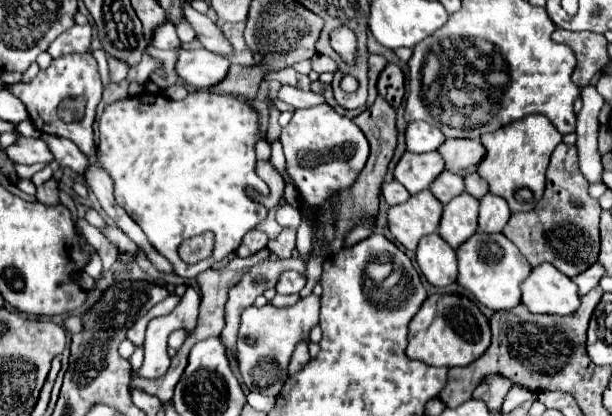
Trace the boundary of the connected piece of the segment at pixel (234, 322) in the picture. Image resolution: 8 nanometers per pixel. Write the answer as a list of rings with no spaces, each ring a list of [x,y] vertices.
[[[289,258],[289,260],[265,260],[257,266],[253,266],[239,284],[235,284],[229,290],[229,300],[225,306],[225,328],[221,332],[221,342],[225,346],[225,350],[237,360],[237,352],[235,352],[235,340],[237,340],[237,330],[239,330],[239,318],[241,312],[245,308],[249,308],[255,298],[267,290],[273,288],[277,284],[277,278],[283,270],[297,270],[301,274],[305,274],[305,262],[297,260],[297,258]]]

